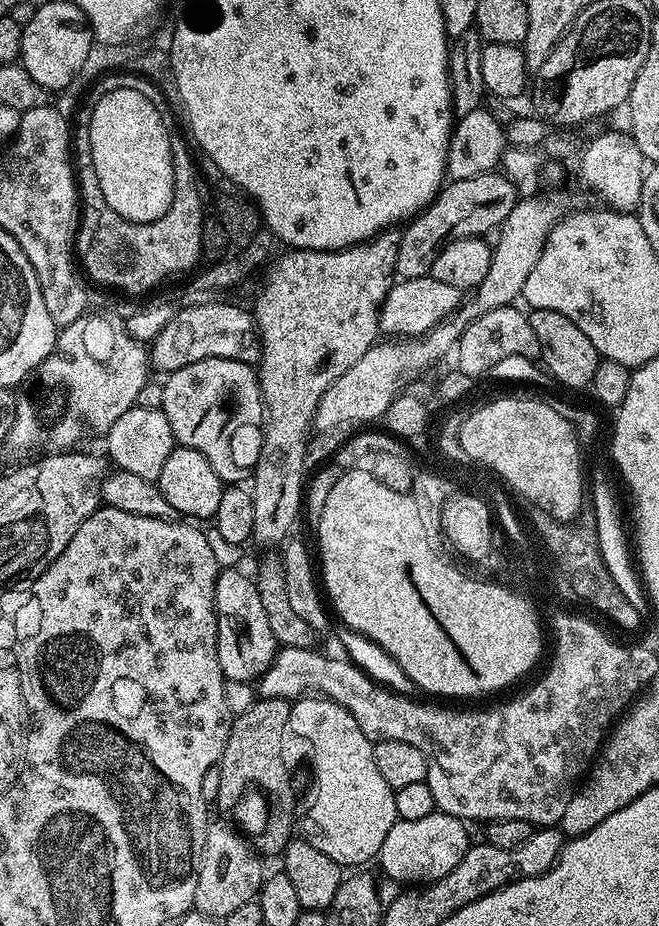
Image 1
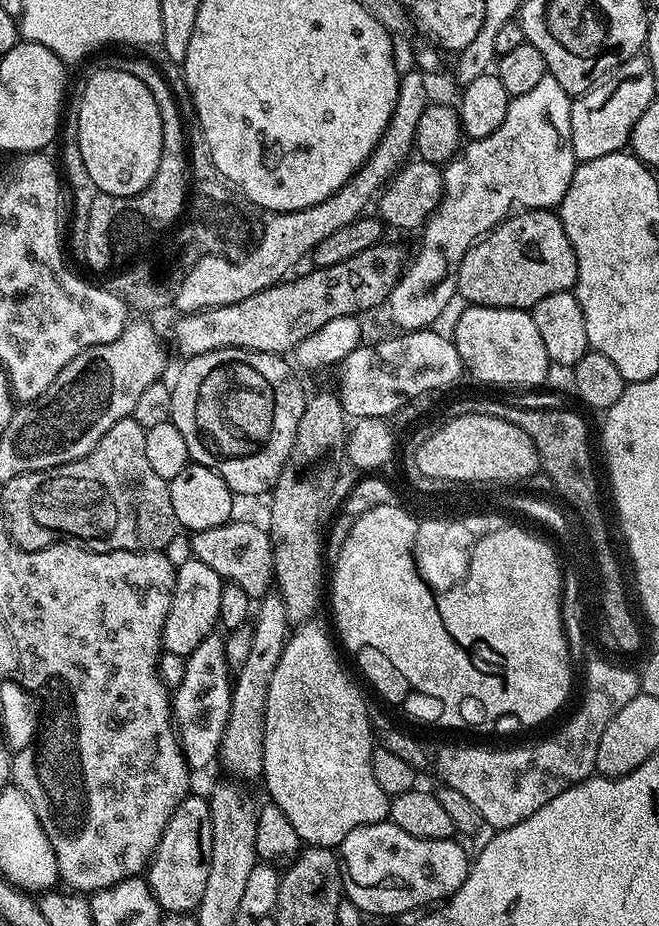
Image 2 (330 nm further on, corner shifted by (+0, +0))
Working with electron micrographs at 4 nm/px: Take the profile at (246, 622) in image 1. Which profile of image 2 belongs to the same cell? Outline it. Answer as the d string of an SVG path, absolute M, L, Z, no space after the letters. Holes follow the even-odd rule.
M187 558L175 565L176 585L172 591L170 614L166 614L166 626L162 637L163 651L178 654L182 657L196 649L205 638L213 635L220 619L220 603L225 581L206 562L198 562L195 558Z

